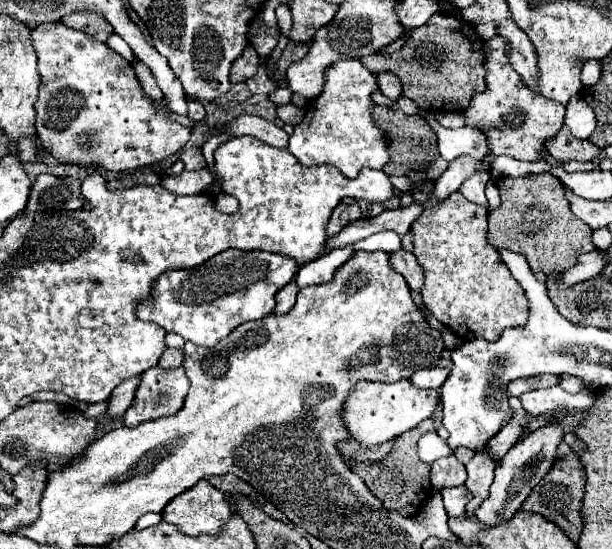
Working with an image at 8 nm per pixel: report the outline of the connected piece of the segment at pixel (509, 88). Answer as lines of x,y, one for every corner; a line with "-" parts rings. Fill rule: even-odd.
497,36
487,42
485,50
485,90
471,98
465,114
465,126
479,128
487,136
487,144
495,156
507,154
517,160
537,160
545,140
555,136
563,122
553,122
553,106
541,94
533,94
523,78
507,64
507,44

